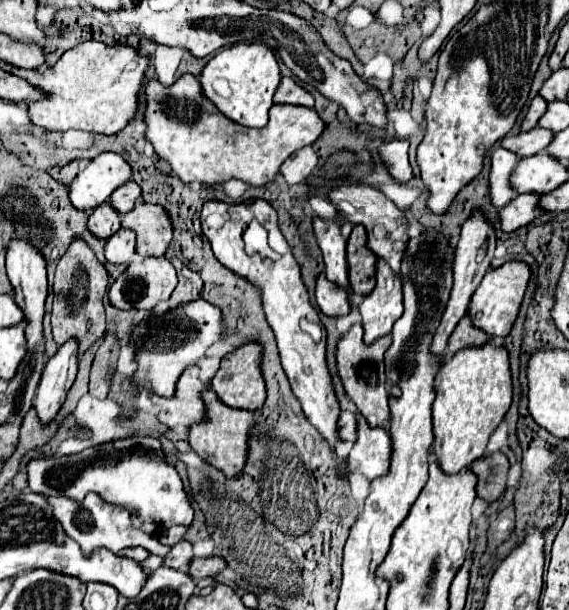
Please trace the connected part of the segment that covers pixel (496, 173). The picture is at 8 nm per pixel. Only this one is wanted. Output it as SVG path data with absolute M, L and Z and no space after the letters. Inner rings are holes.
M498 144L490 152L488 186L490 186L490 202L492 202L492 206L502 208L516 196L516 192L510 188L510 174L512 174L518 160L520 158L516 154L500 148Z

